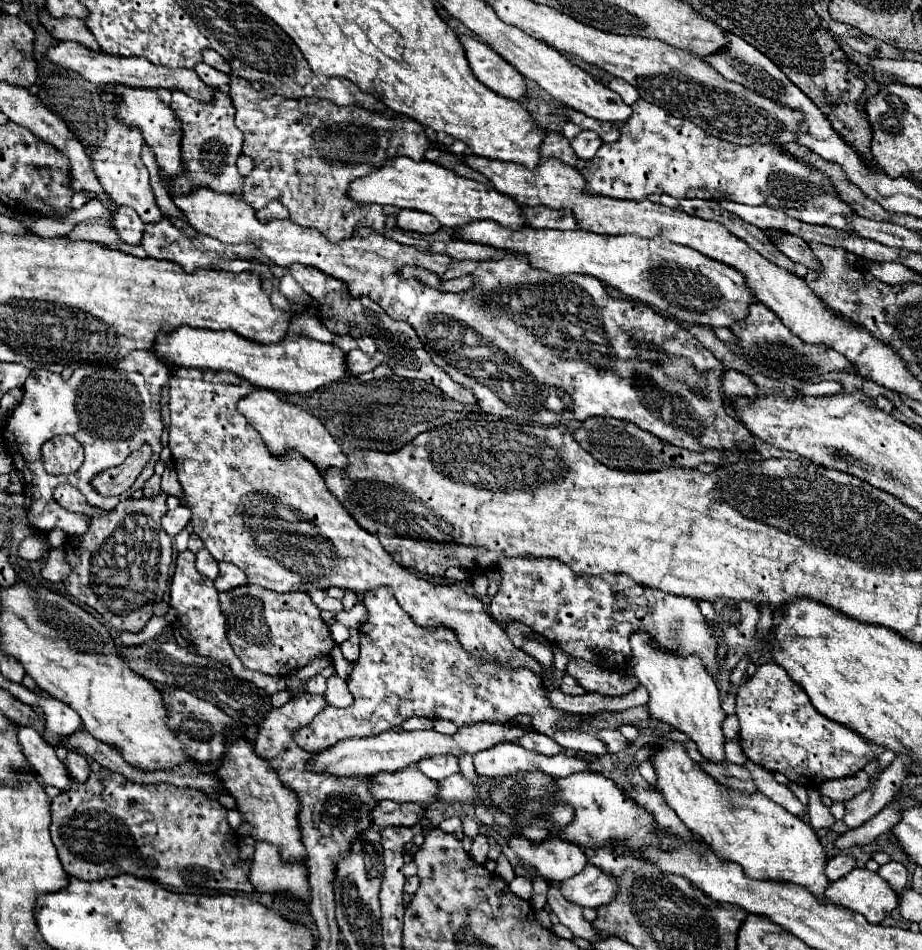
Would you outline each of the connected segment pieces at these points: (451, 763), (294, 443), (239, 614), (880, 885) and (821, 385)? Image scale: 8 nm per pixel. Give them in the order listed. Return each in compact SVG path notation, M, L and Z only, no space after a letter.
M439 755L439 757L429 757L429 759L423 759L415 765L419 771L423 771L429 779L433 781L443 781L445 777L449 775L455 775L459 771L459 765L457 765L457 757L453 755Z
M255 389L249 397L241 399L237 403L237 407L245 415L247 423L261 435L261 439L265 441L271 455L281 457L281 455L287 455L289 451L295 451L295 453L303 455L305 459L309 459L319 469L321 475L325 475L325 471L329 467L339 467L339 469L347 467L345 453L335 443L335 439L329 435L325 425L317 417L309 415L307 411L281 401L275 391Z
M259 585L235 587L219 593L221 611L227 619L227 641L247 669L273 677L285 677L315 657L325 657L335 647L329 627L319 617L307 593L273 593Z
M853 869L847 877L829 883L825 897L879 925L899 903L897 893L885 879L867 869Z
M822 381L816 384L804 385L800 390L796 390L799 395L821 396L836 394L843 390L840 383L835 381Z

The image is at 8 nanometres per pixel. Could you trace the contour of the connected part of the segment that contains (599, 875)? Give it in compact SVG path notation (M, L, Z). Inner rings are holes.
M587 865L579 875L561 883L561 893L567 901L591 909L613 901L615 891L615 879L593 865Z

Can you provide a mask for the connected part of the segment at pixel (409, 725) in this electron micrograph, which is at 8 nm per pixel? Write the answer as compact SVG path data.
M411 717L407 719L403 725L403 731L417 731L417 729L433 729L433 721L431 719L423 719L423 717Z

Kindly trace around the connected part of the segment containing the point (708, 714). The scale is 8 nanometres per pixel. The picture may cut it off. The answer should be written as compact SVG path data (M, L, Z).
M645 631L631 635L631 649L633 657L629 661L633 675L641 681L641 685L649 691L649 717L663 721L677 731L689 735L695 743L699 753L713 763L725 761L725 735L721 731L721 723L725 721L725 711L721 709L717 685L713 677L703 669L701 659L691 657L675 657L673 653L667 653L651 641L651 637Z

